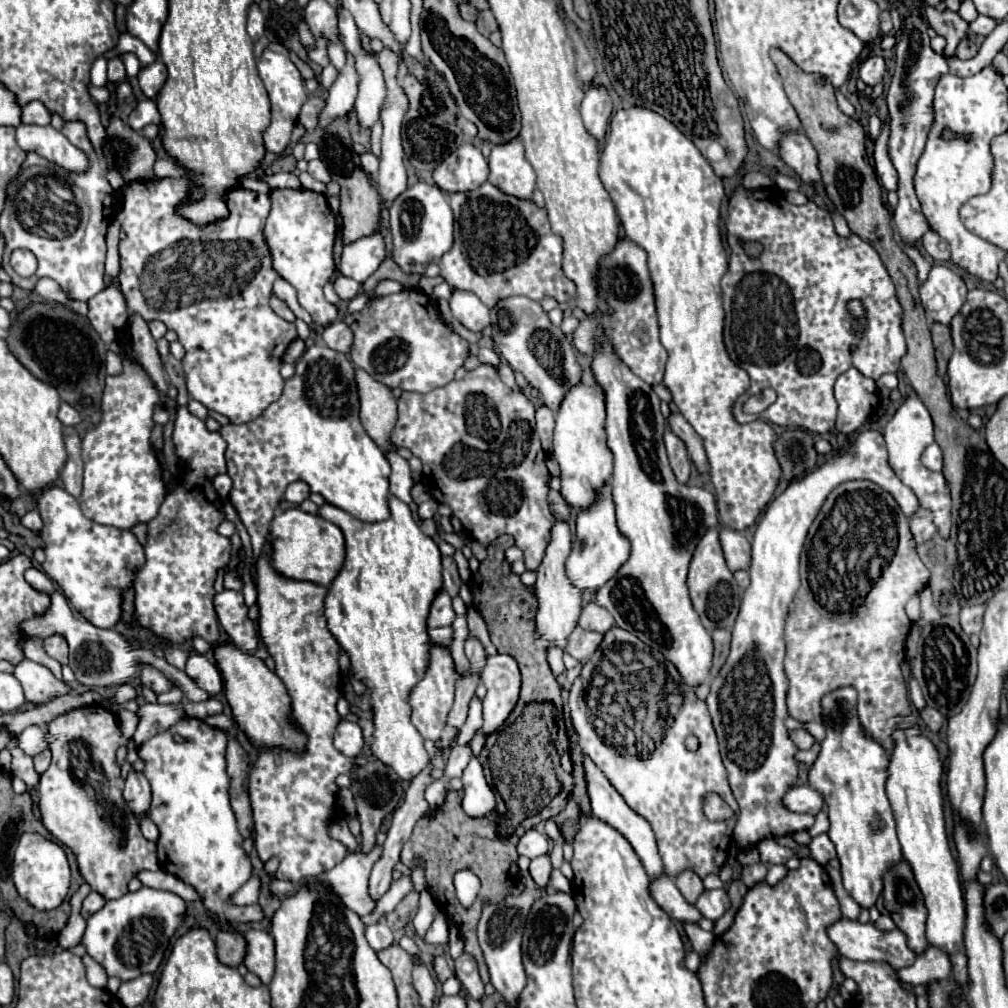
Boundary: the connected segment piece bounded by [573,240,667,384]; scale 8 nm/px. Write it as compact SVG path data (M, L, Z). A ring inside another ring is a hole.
M623 240L617 244L613 254L605 256L599 266L599 294L601 298L615 310L611 316L587 316L581 314L581 310L573 308L573 316L579 320L579 328L573 334L573 344L577 352L591 356L595 350L595 336L607 334L611 344L615 346L619 358L647 384L659 384L661 374L665 372L665 348L659 342L659 324L657 324L657 312L653 302L653 284L649 282L649 270L647 270L647 254L629 240Z

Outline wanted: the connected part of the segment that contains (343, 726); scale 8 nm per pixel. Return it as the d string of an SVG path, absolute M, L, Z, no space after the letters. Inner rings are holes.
M339 722L337 730L335 730L335 748L339 752L343 752L345 756L355 758L357 754L363 752L365 740L363 740L363 732L355 722Z

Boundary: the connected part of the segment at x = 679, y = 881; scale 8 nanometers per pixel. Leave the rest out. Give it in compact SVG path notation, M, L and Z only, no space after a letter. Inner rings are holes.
M691 870L681 872L681 874L675 878L675 886L679 888L679 892L683 894L683 898L685 898L689 904L695 904L695 900L697 900L697 898L701 896L701 892L705 890L701 878L697 878L697 874L693 874Z

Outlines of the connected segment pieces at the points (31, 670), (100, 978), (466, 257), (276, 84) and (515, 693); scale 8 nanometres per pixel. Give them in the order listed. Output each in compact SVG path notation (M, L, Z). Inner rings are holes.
M21 660L15 666L15 678L21 682L25 690L25 700L55 700L57 696L69 694L71 686L63 680L57 680L45 666L31 662L31 660Z
M83 956L83 962L85 962L85 968L87 968L89 984L95 986L95 988L105 988L107 986L105 970L97 962L93 962L93 958L89 958L89 956Z
M485 182L473 192L451 194L449 206L455 214L455 244L441 258L439 268L441 276L451 288L473 292L489 308L493 308L501 298L517 294L533 300L543 300L545 296L551 296L557 302L573 302L575 286L573 282L569 282L569 278L565 278L561 270L563 242L551 232L545 208L537 208L531 200L519 200L509 194L503 194L489 182Z
M265 48L257 68L259 68L261 80L265 82L265 88L269 92L269 100L271 100L271 126L265 132L265 148L269 152L273 152L273 154L283 154L287 150L287 146L289 146L291 130L297 124L299 110L307 100L303 78L299 74L299 70L295 68L295 64L287 56L283 56L279 52L273 52L269 48Z
M507 654L487 656L483 684L487 688L483 700L483 734L491 734L511 718L511 712L519 702L521 672L517 662Z

